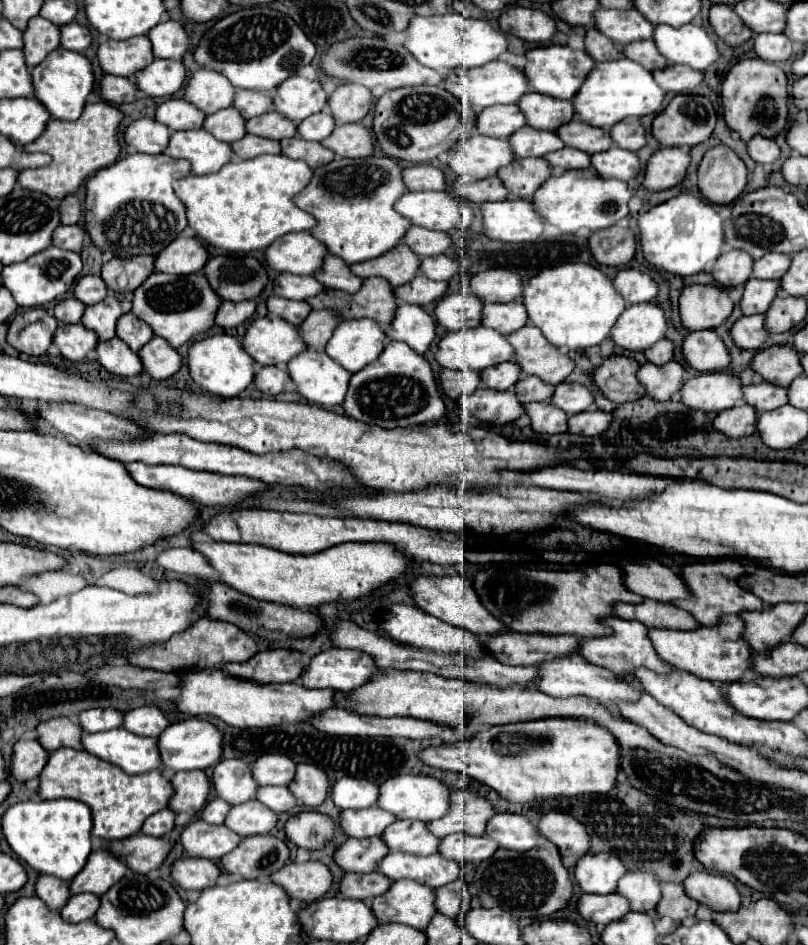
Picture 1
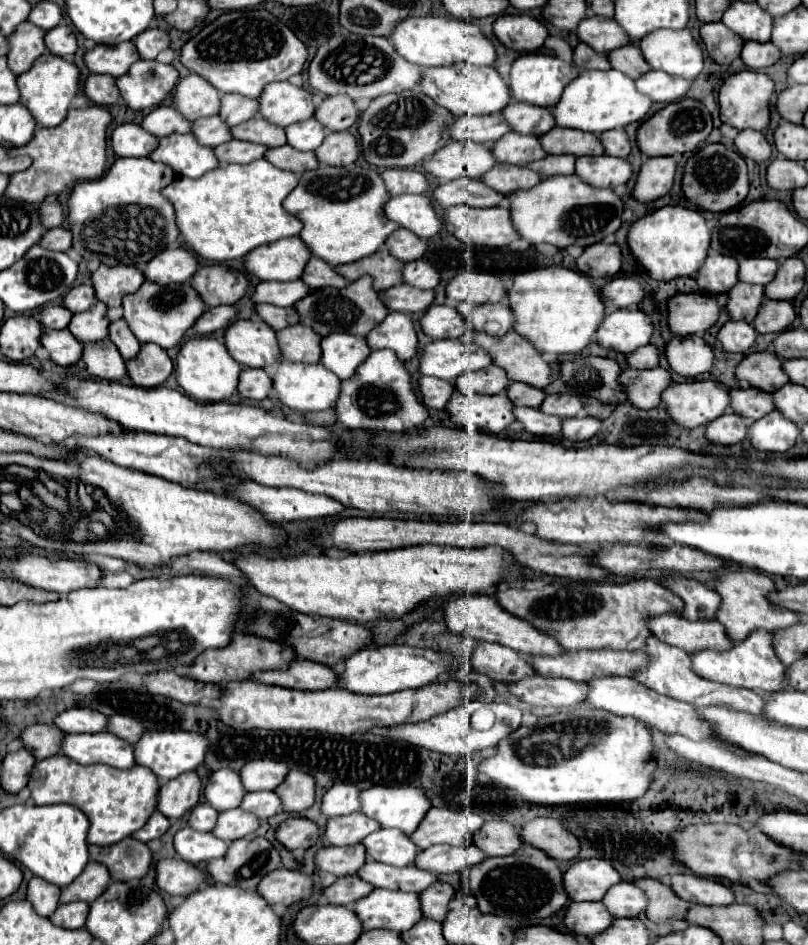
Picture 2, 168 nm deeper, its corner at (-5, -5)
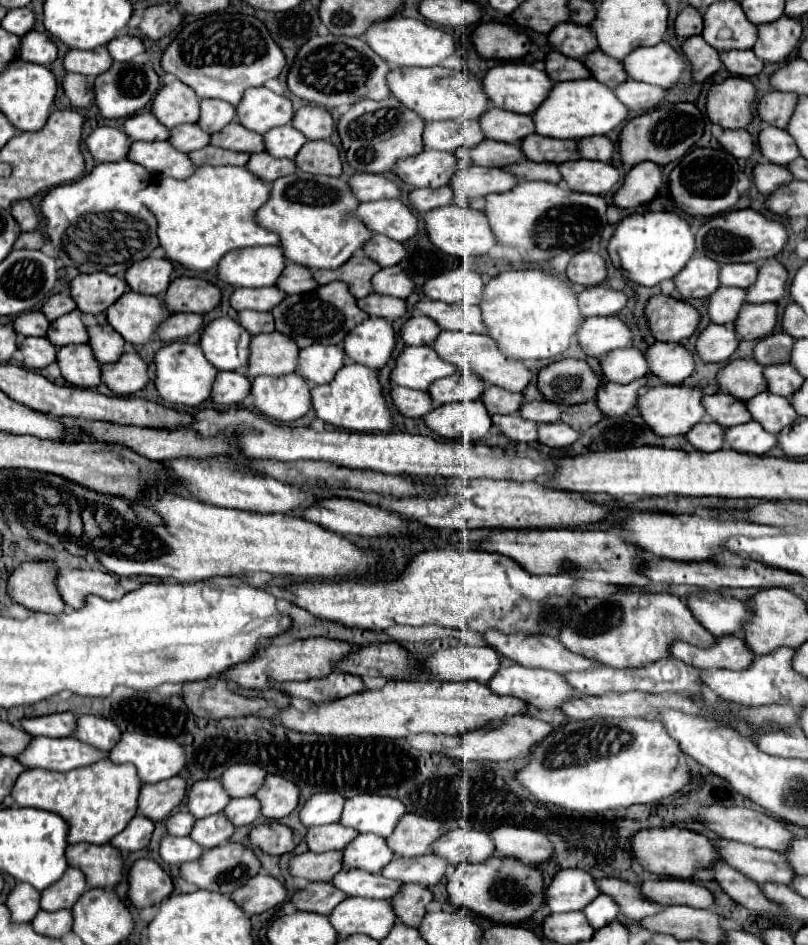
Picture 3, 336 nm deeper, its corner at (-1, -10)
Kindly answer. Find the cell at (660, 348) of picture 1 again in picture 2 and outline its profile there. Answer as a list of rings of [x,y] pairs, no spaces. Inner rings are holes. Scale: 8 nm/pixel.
[[[643,346],[635,350],[635,354],[627,356],[627,362],[631,368],[657,368],[659,366],[659,350],[651,346]]]

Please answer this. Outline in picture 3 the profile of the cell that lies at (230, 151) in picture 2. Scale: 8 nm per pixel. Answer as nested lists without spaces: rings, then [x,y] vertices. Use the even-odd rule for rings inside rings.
[[[207,145],[199,151],[191,151],[189,157],[197,167],[201,167],[201,165],[245,165],[251,155]]]

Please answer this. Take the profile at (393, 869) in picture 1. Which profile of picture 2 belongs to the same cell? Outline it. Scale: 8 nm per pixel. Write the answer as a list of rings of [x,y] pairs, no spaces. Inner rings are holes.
[[[365,862],[363,868],[359,868],[357,876],[375,888],[415,892],[415,894],[423,892],[433,882],[437,882],[437,876],[427,870],[419,870],[415,866],[397,868],[397,866],[387,866],[381,862]]]

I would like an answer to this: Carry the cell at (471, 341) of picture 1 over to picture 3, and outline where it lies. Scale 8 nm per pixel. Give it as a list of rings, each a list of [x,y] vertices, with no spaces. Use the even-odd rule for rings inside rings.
[[[407,347],[391,373],[391,381],[403,387],[427,391],[433,381],[457,373],[453,363],[441,359],[433,347]]]

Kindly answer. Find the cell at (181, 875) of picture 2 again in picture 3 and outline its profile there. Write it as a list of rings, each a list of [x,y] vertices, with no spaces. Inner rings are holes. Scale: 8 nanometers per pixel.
[[[139,859],[129,871],[129,899],[141,907],[151,907],[175,893],[173,879],[153,859]]]

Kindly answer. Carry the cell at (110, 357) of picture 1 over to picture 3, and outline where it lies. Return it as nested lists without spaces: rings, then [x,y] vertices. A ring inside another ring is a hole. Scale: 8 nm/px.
[[[65,345],[59,349],[57,365],[65,381],[77,387],[97,387],[101,383],[101,363],[89,345]]]

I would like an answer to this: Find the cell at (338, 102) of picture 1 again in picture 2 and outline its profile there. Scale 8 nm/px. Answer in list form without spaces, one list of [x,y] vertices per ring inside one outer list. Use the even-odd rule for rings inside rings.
[[[331,96],[331,98],[325,98],[315,108],[315,120],[327,132],[347,130],[357,120],[357,116],[359,116],[359,112],[353,106],[353,100],[349,96]]]

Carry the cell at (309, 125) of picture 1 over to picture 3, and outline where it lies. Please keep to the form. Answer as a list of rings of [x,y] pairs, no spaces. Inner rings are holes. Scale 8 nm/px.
[[[291,125],[275,127],[267,131],[263,137],[267,143],[267,153],[271,153],[273,157],[291,157],[293,159],[299,153],[299,149],[307,143],[307,137]]]

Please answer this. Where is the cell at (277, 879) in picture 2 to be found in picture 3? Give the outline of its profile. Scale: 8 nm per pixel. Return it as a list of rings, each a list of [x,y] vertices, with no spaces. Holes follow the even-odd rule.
[[[255,875],[251,883],[245,883],[235,891],[233,901],[247,911],[247,915],[265,913],[277,905],[281,905],[287,897],[287,889],[273,875]]]

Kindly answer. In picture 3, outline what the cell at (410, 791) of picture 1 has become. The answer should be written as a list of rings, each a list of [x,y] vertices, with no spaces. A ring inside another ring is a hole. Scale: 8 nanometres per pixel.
[[[361,793],[345,801],[341,823],[355,827],[359,833],[389,837],[405,813],[407,809],[399,799]]]

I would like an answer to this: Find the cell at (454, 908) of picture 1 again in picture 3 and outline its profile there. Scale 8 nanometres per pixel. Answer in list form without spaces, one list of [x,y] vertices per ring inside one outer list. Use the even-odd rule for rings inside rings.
[[[405,885],[403,891],[399,891],[399,895],[395,895],[393,907],[397,917],[409,925],[409,927],[419,927],[425,913],[427,913],[427,905],[433,901],[433,893],[427,887],[421,885]]]

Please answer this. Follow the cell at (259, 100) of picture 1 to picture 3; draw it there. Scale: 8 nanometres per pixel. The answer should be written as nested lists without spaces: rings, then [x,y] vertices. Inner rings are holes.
[[[203,99],[201,101],[201,117],[199,117],[197,125],[203,127],[203,131],[217,133],[235,119],[235,113],[237,113],[237,109],[227,101]]]

